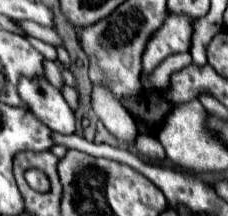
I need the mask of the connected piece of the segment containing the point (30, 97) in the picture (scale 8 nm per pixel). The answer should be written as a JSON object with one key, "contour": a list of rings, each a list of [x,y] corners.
{"contour":[[[21,80],[19,96],[45,126],[59,134],[75,134],[75,116],[69,104],[65,102],[63,94],[47,80]]]}

